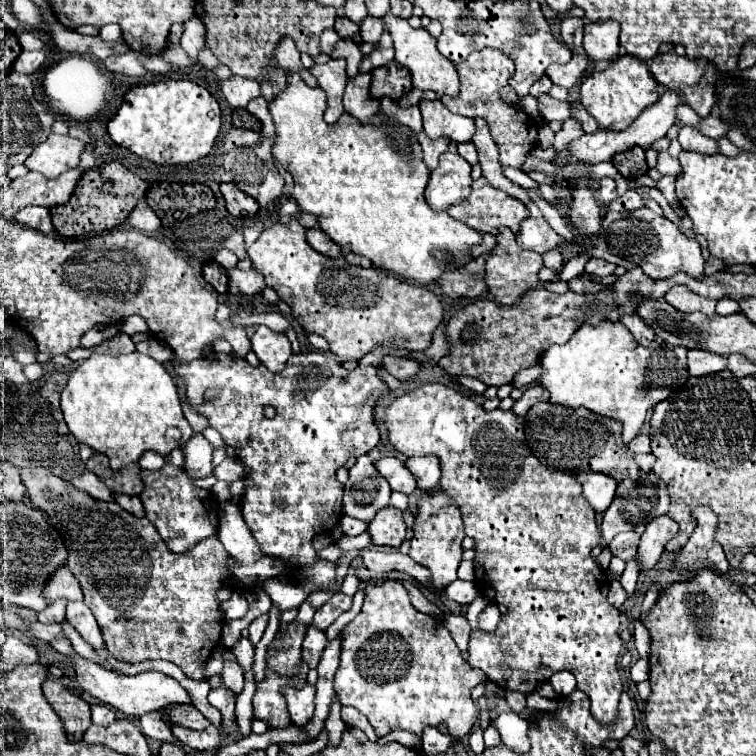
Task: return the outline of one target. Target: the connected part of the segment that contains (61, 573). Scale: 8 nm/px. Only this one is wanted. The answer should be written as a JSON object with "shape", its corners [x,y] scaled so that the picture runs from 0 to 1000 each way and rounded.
{"shape":[[[89,749],[78,751],[67,767],[62,770],[62,778],[57,780],[57,788],[70,796],[75,791],[86,791],[86,794],[110,794],[110,783],[104,775],[104,767],[94,759],[94,754]]]}

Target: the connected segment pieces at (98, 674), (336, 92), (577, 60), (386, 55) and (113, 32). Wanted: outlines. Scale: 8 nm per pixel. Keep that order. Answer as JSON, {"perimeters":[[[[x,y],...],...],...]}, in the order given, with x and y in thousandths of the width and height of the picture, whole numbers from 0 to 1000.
{"perimeters":[[[[97,865],[94,873],[97,873],[97,884],[99,884],[102,902],[107,905],[107,910],[112,915],[118,915],[123,923],[160,939],[168,947],[181,950],[187,944],[210,939],[213,934],[226,931],[226,929],[253,931],[253,923],[245,915],[245,910],[234,899],[229,899],[229,897],[213,892],[213,889],[187,889],[187,892],[179,892],[179,894],[165,894],[165,892],[152,892],[147,886],[139,886],[136,881],[126,878],[126,876],[104,868],[104,865]]],[[[454,77],[435,79],[433,85],[419,85],[409,90],[409,95],[419,103],[422,114],[433,124],[433,146],[430,146],[430,161],[443,164],[454,151],[454,119],[459,111],[456,98],[456,82]]],[[[758,69],[758,77],[750,85],[745,85],[745,87],[726,87],[724,101],[731,106],[731,111],[745,114],[745,116],[755,116],[755,114],[761,114],[769,106],[771,95],[776,93],[776,85],[779,85],[776,71]]],[[[501,63],[485,71],[475,87],[475,95],[491,95],[501,87],[512,87],[520,79],[520,63]]],[[[142,32],[134,37],[131,50],[136,50],[139,56],[155,56],[155,53],[160,53],[160,37],[155,32]]]]}

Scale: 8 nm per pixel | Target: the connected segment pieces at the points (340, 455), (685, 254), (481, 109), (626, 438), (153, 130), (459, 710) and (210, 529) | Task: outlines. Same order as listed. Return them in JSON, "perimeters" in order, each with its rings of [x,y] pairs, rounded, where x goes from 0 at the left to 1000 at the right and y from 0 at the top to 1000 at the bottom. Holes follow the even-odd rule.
{"perimeters":[[[[589,429],[573,442],[573,452],[562,466],[533,466],[533,463],[512,463],[499,460],[475,476],[470,489],[456,489],[454,481],[435,466],[411,466],[385,471],[374,492],[356,492],[348,481],[340,487],[332,484],[324,474],[311,468],[279,468],[258,474],[253,479],[237,479],[229,474],[234,495],[245,503],[247,526],[255,537],[263,540],[266,548],[274,550],[276,561],[295,577],[303,590],[316,593],[316,608],[321,608],[327,619],[327,648],[319,659],[319,680],[332,706],[337,709],[343,728],[372,738],[380,746],[382,757],[393,762],[403,762],[403,770],[419,772],[422,780],[435,780],[443,772],[446,746],[435,741],[422,741],[419,728],[414,725],[414,712],[419,706],[438,704],[443,690],[451,685],[451,664],[454,664],[454,643],[446,638],[443,624],[462,608],[464,603],[480,603],[493,595],[501,585],[501,569],[493,561],[493,534],[512,519],[512,508],[499,497],[496,484],[504,484],[509,468],[538,471],[549,476],[581,476],[591,468],[589,450]],[[287,513],[290,521],[279,529],[271,529],[271,516]],[[358,534],[364,540],[364,553],[353,556],[348,550],[348,537]],[[364,659],[372,659],[374,667],[366,667]]],[[[848,275],[840,280],[808,280],[803,278],[798,288],[798,315],[808,336],[821,339],[832,347],[848,352],[848,357],[858,368],[885,368],[896,360],[909,360],[917,368],[930,368],[930,339],[922,317],[911,317],[896,296],[885,288],[861,280],[858,275]]],[[[642,63],[642,66],[631,66],[620,71],[615,82],[604,85],[604,93],[607,93],[607,106],[610,106],[610,122],[607,127],[583,127],[583,135],[599,148],[607,146],[607,151],[612,153],[639,156],[649,172],[655,190],[660,193],[663,217],[687,222],[692,212],[697,209],[697,204],[702,201],[702,196],[710,190],[710,164],[689,143],[684,143],[681,138],[671,138],[663,130],[663,116],[673,111],[673,103],[681,95],[679,82],[665,69]]],[[[798,426],[792,431],[771,429],[766,434],[766,439],[761,439],[755,444],[755,450],[750,455],[729,458],[718,468],[718,474],[716,474],[718,492],[710,503],[710,508],[729,521],[726,532],[731,532],[731,534],[755,537],[755,540],[771,537],[771,540],[782,542],[784,548],[792,548],[800,553],[813,553],[816,558],[821,558],[824,587],[829,590],[845,574],[845,569],[856,553],[856,542],[866,540],[866,534],[880,529],[890,516],[901,513],[909,505],[911,495],[909,495],[906,468],[909,468],[909,460],[888,458],[888,455],[861,452],[858,458],[851,460],[851,458],[840,455],[837,444],[832,442],[832,437],[821,426],[813,426],[813,429]]],[[[218,106],[176,116],[152,156],[142,164],[144,180],[160,196],[205,217],[250,217],[271,209],[292,169],[287,132],[250,106]]],[[[517,767],[504,775],[485,775],[483,786],[480,807],[451,836],[451,881],[440,905],[451,931],[470,934],[478,944],[483,944],[499,974],[512,974],[522,966],[538,966],[557,976],[565,960],[581,958],[589,958],[602,979],[620,971],[634,950],[634,939],[623,926],[623,910],[644,899],[639,886],[620,881],[583,820],[575,820],[573,815],[546,804],[538,780],[528,770]]],[[[221,614],[208,624],[187,622],[187,632],[192,646],[187,651],[187,664],[192,672],[192,683],[208,698],[224,728],[239,733],[266,717],[269,712],[287,709],[290,704],[290,664],[284,664],[276,648],[261,646],[247,624],[237,616]]]]}

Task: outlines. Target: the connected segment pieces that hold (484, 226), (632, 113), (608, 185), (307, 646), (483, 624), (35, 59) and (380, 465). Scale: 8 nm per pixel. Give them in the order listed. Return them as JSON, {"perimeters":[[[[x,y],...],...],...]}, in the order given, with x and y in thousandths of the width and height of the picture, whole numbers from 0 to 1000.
{"perimeters":[[[[634,235],[623,246],[618,265],[599,270],[594,286],[615,294],[634,307],[660,307],[660,299],[676,302],[681,310],[689,304],[689,294],[697,288],[700,278],[679,259],[652,249],[644,235]]],[[[837,74],[816,77],[806,90],[782,98],[769,111],[769,138],[779,146],[779,151],[790,159],[795,169],[803,172],[827,172],[837,164],[837,159],[848,151],[851,143],[866,138],[874,127],[874,116],[861,101],[853,82]]],[[[795,235],[792,238],[792,270],[806,272],[813,262],[819,262],[813,241],[808,235]]],[[[409,828],[403,836],[401,862],[398,862],[398,870],[409,884],[419,884],[419,876],[425,870],[430,852],[433,852],[433,839],[417,828]]],[[[644,799],[644,804],[634,812],[634,831],[639,836],[652,836],[660,825],[660,817],[663,817],[660,804],[655,799]]],[[[28,69],[28,74],[20,79],[17,93],[25,98],[44,98],[60,79],[60,69]]],[[[504,606],[496,611],[499,624],[515,638],[517,648],[528,648],[533,653],[544,653],[549,648],[549,632],[546,627],[538,622],[536,611],[528,606]]]]}

